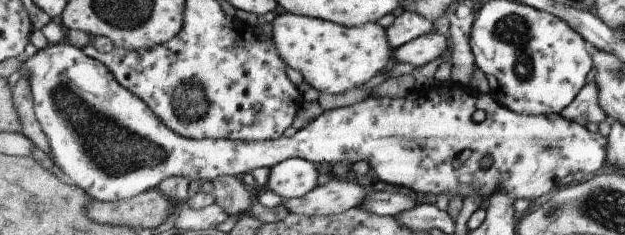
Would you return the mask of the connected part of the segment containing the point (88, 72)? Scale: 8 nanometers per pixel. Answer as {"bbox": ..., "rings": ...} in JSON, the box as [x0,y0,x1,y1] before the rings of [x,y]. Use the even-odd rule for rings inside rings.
{"bbox":[19,42,608,202],"rings":[[[65,42],[55,43],[42,49],[37,50],[30,58],[22,58],[22,65],[19,69],[21,76],[24,76],[30,84],[30,95],[32,96],[33,116],[36,118],[41,130],[44,130],[44,135],[47,139],[48,148],[50,148],[50,157],[55,168],[58,168],[68,182],[72,182],[74,186],[82,188],[90,198],[102,200],[102,202],[117,202],[122,200],[129,200],[138,196],[146,190],[155,188],[162,180],[172,176],[182,176],[186,180],[200,180],[212,181],[222,176],[240,177],[244,173],[250,172],[252,169],[262,167],[270,168],[279,162],[286,159],[298,157],[299,159],[307,160],[312,164],[331,164],[334,163],[348,163],[349,165],[357,160],[366,160],[369,164],[371,174],[378,181],[391,184],[392,186],[399,186],[411,190],[411,194],[418,192],[418,194],[430,194],[436,196],[437,194],[446,194],[448,200],[454,195],[460,196],[463,200],[469,197],[472,193],[476,193],[483,199],[491,195],[493,191],[501,189],[504,194],[509,195],[513,199],[520,200],[534,200],[534,198],[544,198],[548,191],[557,186],[558,180],[576,172],[594,172],[601,166],[608,164],[605,162],[605,137],[602,137],[597,131],[594,133],[588,132],[582,125],[575,122],[567,121],[560,115],[521,115],[509,111],[506,107],[498,104],[492,95],[487,93],[478,93],[462,84],[450,84],[445,87],[440,85],[438,88],[432,86],[430,89],[413,89],[410,90],[406,96],[402,98],[386,98],[386,97],[372,97],[362,99],[357,103],[330,109],[329,111],[322,111],[320,115],[315,117],[310,123],[306,124],[304,128],[298,129],[294,135],[290,137],[280,136],[277,139],[270,139],[267,141],[241,141],[241,140],[212,140],[212,139],[186,139],[171,132],[162,122],[142,103],[132,92],[128,92],[122,88],[120,84],[113,78],[113,75],[96,59],[92,59],[86,54],[83,54],[80,49],[74,48]],[[476,110],[484,112],[484,119],[481,122],[475,123],[472,121],[472,114]],[[484,156],[491,156],[491,165],[489,168],[482,170],[479,163]]]}

